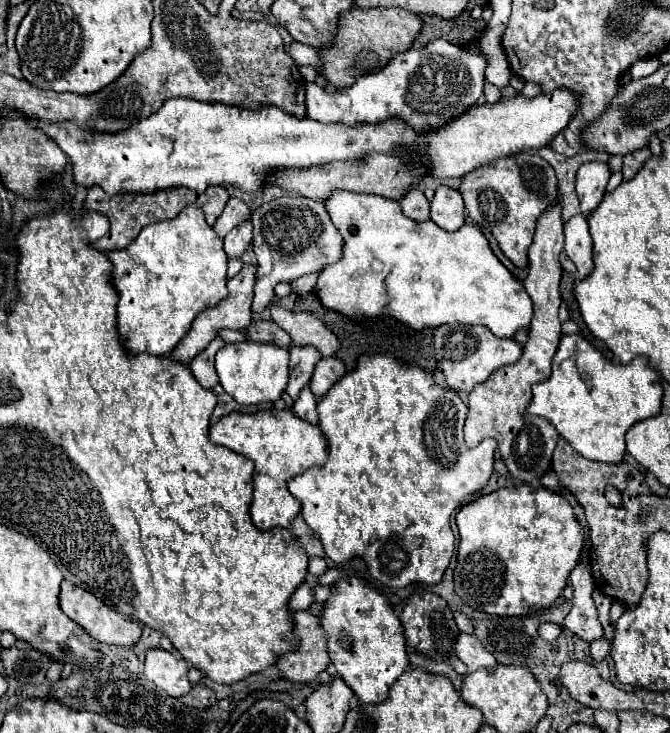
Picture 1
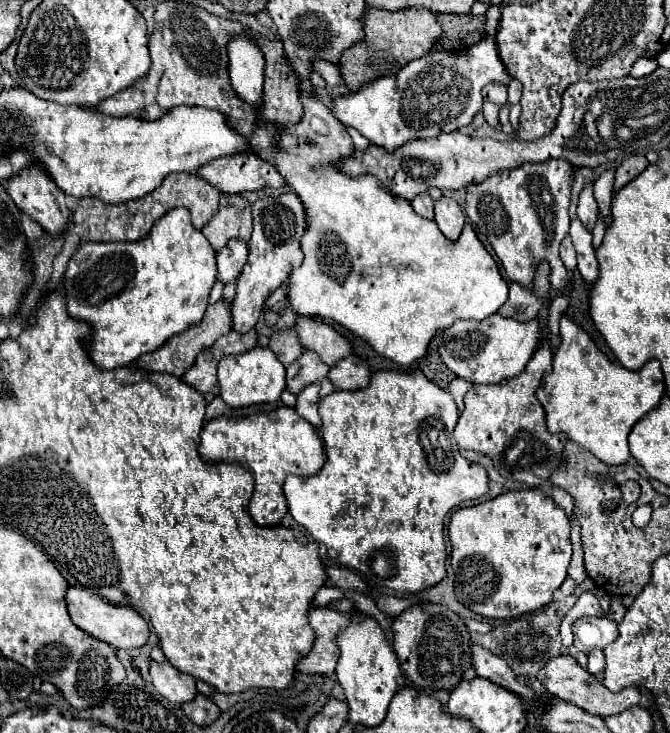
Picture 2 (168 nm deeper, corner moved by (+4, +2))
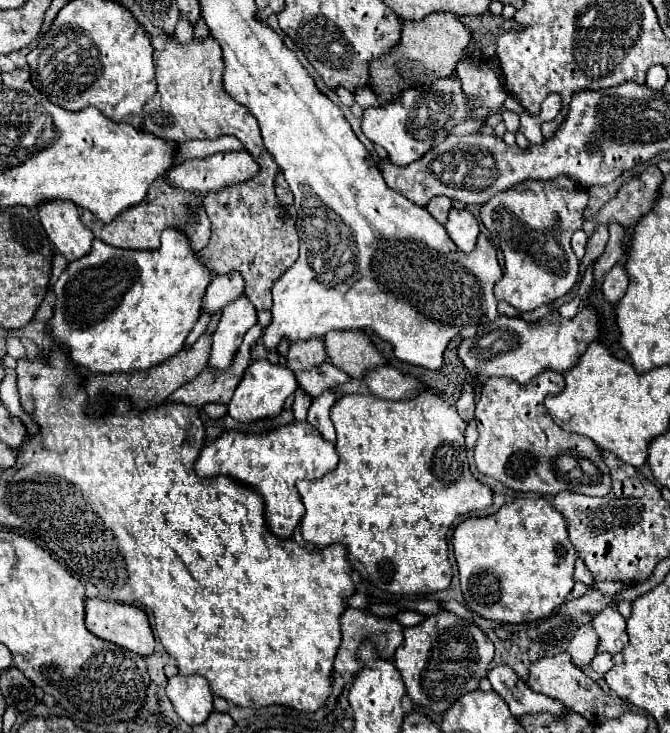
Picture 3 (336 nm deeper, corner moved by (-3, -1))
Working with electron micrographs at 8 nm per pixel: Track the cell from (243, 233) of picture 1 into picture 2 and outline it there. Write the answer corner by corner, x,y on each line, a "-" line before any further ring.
232,239
228,241
220,251
218,251
218,279
228,283
230,279
238,277
240,275
240,269
244,267
246,263
246,257
248,257
248,251
246,251
246,243
242,239

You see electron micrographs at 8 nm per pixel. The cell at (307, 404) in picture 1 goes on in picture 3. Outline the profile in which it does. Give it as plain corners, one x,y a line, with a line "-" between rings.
327,390
325,394
321,394
319,398
313,400
313,404
309,408
309,418
307,418
307,422
311,426
315,426
321,432
321,436
329,442
335,442
335,428
329,418
329,410
333,404
335,404
335,396

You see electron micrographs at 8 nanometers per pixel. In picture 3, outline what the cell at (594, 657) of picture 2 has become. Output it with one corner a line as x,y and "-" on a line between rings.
607,652
599,654
599,656
591,662
591,668
593,668
595,672
601,672
601,674
609,672
609,670
613,668
613,654
607,654

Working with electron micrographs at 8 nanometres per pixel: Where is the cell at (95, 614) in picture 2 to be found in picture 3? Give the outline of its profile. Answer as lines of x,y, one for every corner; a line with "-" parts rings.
89,598
85,602
87,606
87,614
85,614
85,622
87,622
87,628
107,640
107,642
115,642
139,656
149,656
153,654
153,648
155,648
155,636
151,632
151,626
149,626
149,618
147,614
137,608
137,606
131,606
131,604
121,604
121,602
109,602
109,600
99,600
99,598

